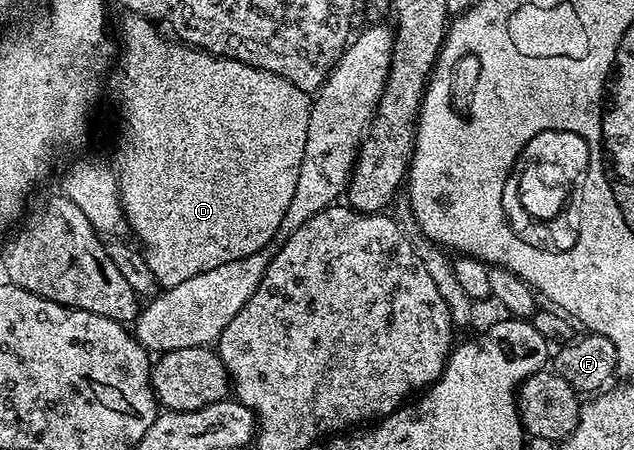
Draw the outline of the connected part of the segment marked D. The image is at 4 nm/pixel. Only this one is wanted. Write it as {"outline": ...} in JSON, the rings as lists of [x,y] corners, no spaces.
{"outline":[[[129,16],[129,19],[127,19],[127,20],[126,20],[126,22],[125,22],[125,55],[123,55],[123,56],[122,56],[122,58],[121,58],[121,70],[119,70],[119,77],[120,77],[120,78],[122,78],[122,80],[124,80],[124,82],[125,82],[125,110],[126,110],[126,112],[127,112],[127,114],[126,114],[126,115],[125,115],[125,117],[124,117],[124,128],[125,128],[125,129],[126,129],[126,130],[127,130],[127,145],[125,145],[125,159],[124,159],[124,160],[123,160],[123,169],[125,169],[125,190],[124,190],[124,192],[122,192],[122,193],[121,193],[121,195],[120,195],[120,198],[121,198],[121,207],[122,207],[122,209],[124,209],[124,210],[125,210],[125,215],[126,215],[126,217],[127,217],[127,218],[128,218],[128,219],[129,219],[129,229],[130,229],[130,231],[132,231],[132,233],[133,233],[133,234],[134,234],[134,235],[135,235],[135,236],[136,236],[136,233],[137,233],[137,238],[138,238],[138,240],[139,240],[139,241],[141,241],[141,242],[142,242],[142,244],[143,244],[143,245],[145,245],[145,250],[146,250],[146,254],[145,254],[145,262],[146,262],[146,264],[147,264],[147,265],[149,265],[149,270],[150,270],[150,272],[151,272],[151,273],[153,273],[153,278],[154,278],[154,280],[155,280],[155,281],[157,281],[157,282],[158,282],[158,284],[159,284],[159,285],[158,285],[158,287],[161,287],[161,288],[168,288],[168,287],[171,287],[171,286],[174,286],[174,285],[175,285],[175,284],[183,284],[183,280],[191,280],[191,276],[199,276],[199,272],[211,272],[211,268],[219,268],[219,264],[231,264],[231,260],[243,260],[243,256],[251,256],[251,255],[252,255],[252,254],[254,254],[254,253],[255,253],[255,252],[259,252],[259,251],[260,251],[260,250],[264,250],[264,249],[266,249],[266,247],[268,247],[268,246],[269,246],[269,245],[270,245],[270,244],[269,244],[269,243],[268,243],[268,242],[269,242],[269,241],[271,241],[271,240],[272,240],[272,241],[274,241],[274,239],[276,239],[276,238],[277,238],[277,229],[278,229],[278,228],[279,228],[279,224],[280,224],[280,223],[281,223],[281,221],[282,221],[282,220],[283,220],[283,215],[284,215],[284,214],[285,214],[285,213],[286,213],[286,212],[287,212],[287,208],[291,208],[291,196],[295,196],[295,184],[299,184],[299,168],[300,168],[300,167],[301,167],[301,161],[302,161],[302,160],[303,160],[303,148],[304,148],[304,147],[305,147],[305,145],[306,145],[306,144],[307,144],[307,124],[308,124],[308,123],[309,123],[309,107],[310,107],[310,105],[311,105],[311,98],[310,98],[310,95],[308,95],[308,94],[305,94],[305,93],[303,93],[303,92],[302,92],[302,91],[301,91],[301,90],[300,90],[300,89],[299,89],[299,88],[295,88],[295,84],[291,84],[291,80],[287,80],[287,79],[286,79],[286,78],[284,78],[284,77],[283,77],[283,76],[279,76],[279,75],[278,75],[278,74],[272,74],[272,73],[271,73],[271,72],[267,72],[267,71],[266,71],[266,70],[260,70],[260,69],[259,69],[259,68],[255,68],[255,67],[254,67],[254,66],[248,66],[248,65],[247,65],[247,64],[243,64],[243,63],[242,63],[242,62],[240,62],[240,61],[239,61],[239,60],[235,60],[235,59],[234,59],[234,58],[223,58],[223,57],[221,57],[221,55],[220,55],[220,54],[209,54],[209,53],[207,53],[207,51],[205,51],[205,50],[197,50],[197,49],[196,49],[196,48],[195,48],[195,47],[194,47],[194,46],[186,46],[186,45],[184,45],[184,44],[182,44],[182,43],[181,43],[181,42],[180,42],[180,41],[177,41],[177,40],[169,40],[169,41],[173,41],[173,42],[164,42],[164,40],[163,40],[163,39],[161,39],[161,34],[160,34],[160,33],[161,33],[161,34],[162,34],[162,31],[161,31],[161,30],[160,30],[160,29],[158,29],[158,27],[157,27],[157,26],[156,26],[156,25],[154,25],[154,23],[153,23],[153,22],[152,22],[152,21],[150,21],[150,19],[148,19],[148,18],[146,18],[146,17],[144,17],[144,16]]]}

